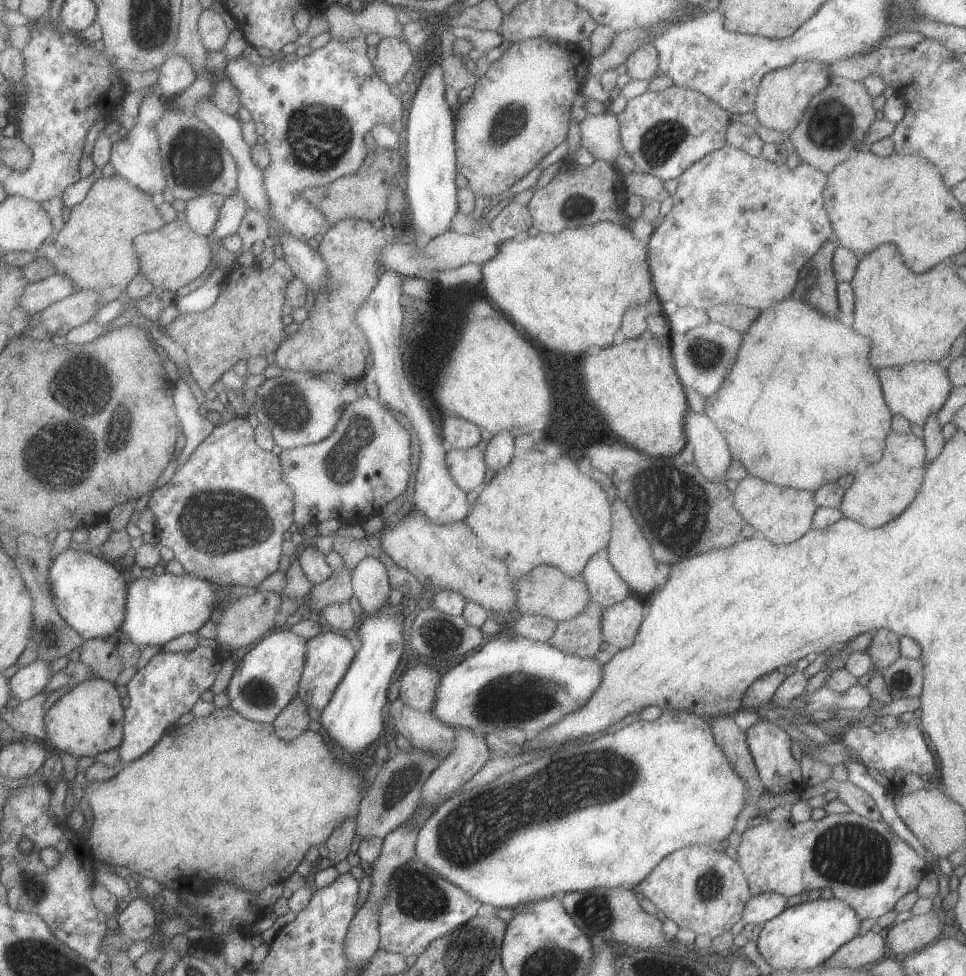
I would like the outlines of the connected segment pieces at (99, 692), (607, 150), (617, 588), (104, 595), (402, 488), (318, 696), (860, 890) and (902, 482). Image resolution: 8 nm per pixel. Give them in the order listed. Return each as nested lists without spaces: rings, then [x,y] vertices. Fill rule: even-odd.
[[[96,676],[67,692],[46,716],[46,726],[50,742],[61,752],[69,753],[79,759],[95,758],[98,754],[119,750],[124,745],[127,727],[127,709],[114,682]]]
[[[609,109],[600,115],[587,114],[578,125],[583,147],[595,160],[614,163],[623,154],[617,116]]]
[[[607,549],[596,552],[584,568],[583,576],[590,590],[591,601],[605,608],[623,602],[631,594],[630,586],[611,564],[610,553]]]
[[[73,545],[52,564],[50,582],[60,613],[84,636],[86,641],[122,634],[128,617],[128,578],[98,550]]]
[[[369,395],[360,396],[357,402],[347,404],[344,419],[340,420],[336,432],[319,444],[301,448],[284,449],[284,480],[295,489],[297,524],[303,528],[308,524],[319,524],[327,520],[362,524],[375,515],[380,515],[387,504],[404,494],[414,474],[414,450],[410,425],[402,416],[389,408],[382,400]]]
[[[330,630],[308,642],[308,665],[304,672],[303,683],[301,684],[299,695],[312,708],[320,708],[322,712],[334,700],[336,692],[339,691],[340,684],[355,664],[359,651],[350,638],[346,638],[340,631]]]
[[[854,812],[827,814],[822,820],[794,824],[794,822],[766,821],[760,826],[750,826],[742,833],[742,842],[735,857],[742,868],[751,895],[766,892],[778,893],[784,898],[829,888],[834,898],[856,912],[861,921],[893,915],[896,902],[916,891],[921,880],[928,874],[924,858],[892,832],[884,820],[874,822]]]
[[[891,431],[886,440],[882,460],[878,464],[868,467],[866,474],[862,474],[864,476],[862,486],[858,486],[860,482],[856,480],[854,486],[845,491],[846,496],[843,497],[842,506],[840,506],[842,514],[870,529],[884,526],[886,522],[900,516],[900,512],[904,512],[908,508],[908,504],[912,504],[912,498],[916,498],[916,494],[922,486],[928,466],[925,455],[926,448],[923,438],[918,438],[912,432],[896,434]]]

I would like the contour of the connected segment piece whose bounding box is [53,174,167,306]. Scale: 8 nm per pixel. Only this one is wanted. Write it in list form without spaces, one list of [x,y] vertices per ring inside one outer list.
[[[119,174],[98,179],[86,200],[72,208],[64,231],[57,233],[55,246],[59,255],[53,263],[58,273],[72,278],[79,291],[100,292],[102,306],[119,300],[142,271],[134,240],[142,234],[161,230],[167,224],[158,208],[159,202],[158,197],[148,196],[148,192],[142,192],[142,188],[136,188]]]

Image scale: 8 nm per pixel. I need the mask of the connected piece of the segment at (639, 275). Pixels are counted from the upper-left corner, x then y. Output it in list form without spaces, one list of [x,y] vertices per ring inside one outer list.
[[[607,221],[560,234],[533,232],[528,237],[508,240],[501,245],[500,255],[483,266],[483,276],[491,303],[516,324],[528,326],[534,336],[540,336],[558,352],[582,352],[590,344],[612,344],[623,327],[626,308],[634,302],[644,304],[655,296],[646,246],[628,228]]]

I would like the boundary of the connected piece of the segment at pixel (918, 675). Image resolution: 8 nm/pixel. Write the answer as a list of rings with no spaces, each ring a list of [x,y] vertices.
[[[901,657],[888,668],[884,668],[882,675],[892,699],[921,697],[924,666],[920,659]]]

